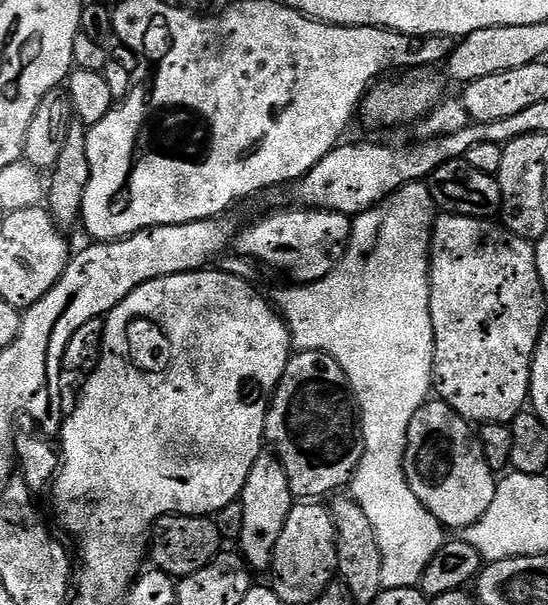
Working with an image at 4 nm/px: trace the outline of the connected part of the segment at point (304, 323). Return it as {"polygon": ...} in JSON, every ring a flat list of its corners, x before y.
{"polygon":[[418,182,409,184,406,188,400,188,399,191,386,198,376,208,364,212,363,215,353,220,353,233,349,236,349,245,345,251,345,256,333,267,331,274,327,274,322,280,316,280,313,284,302,284,294,287,294,292,281,292,278,294,277,300,275,299,275,307,280,312,281,319,289,327,289,337,293,340,294,349,302,352,327,353,331,358,335,358,335,362,339,362,343,374,347,374,349,379,349,388,353,391,353,398,356,400,359,409,361,437,363,438,363,454,359,458,359,466,353,472,351,481,353,492,351,492,351,496,352,499,357,501,357,505,361,507,363,514,367,514,367,518,371,521,371,530,375,530,375,538,379,542,379,550,383,558,382,589,418,587,427,566,433,561,437,551,445,547,447,543,446,529,425,509,423,502,419,502,419,498,415,498,415,494,405,477,405,447,407,446,407,434,411,426,411,418,415,418,415,414,430,399,431,393,434,391,433,323,431,322,431,294,429,293,429,261,431,259,434,223,435,205,429,193,428,183]]}

